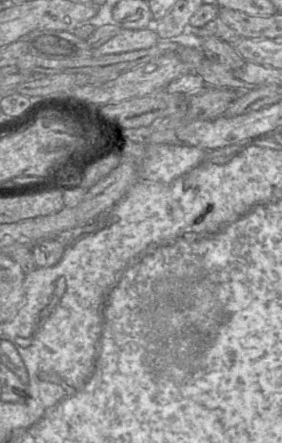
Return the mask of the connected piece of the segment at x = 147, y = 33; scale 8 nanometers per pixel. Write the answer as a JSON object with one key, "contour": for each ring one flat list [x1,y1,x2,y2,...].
{"contour":[[153,25,139,30,120,29,117,35,93,50,94,57,147,49,159,40]]}

